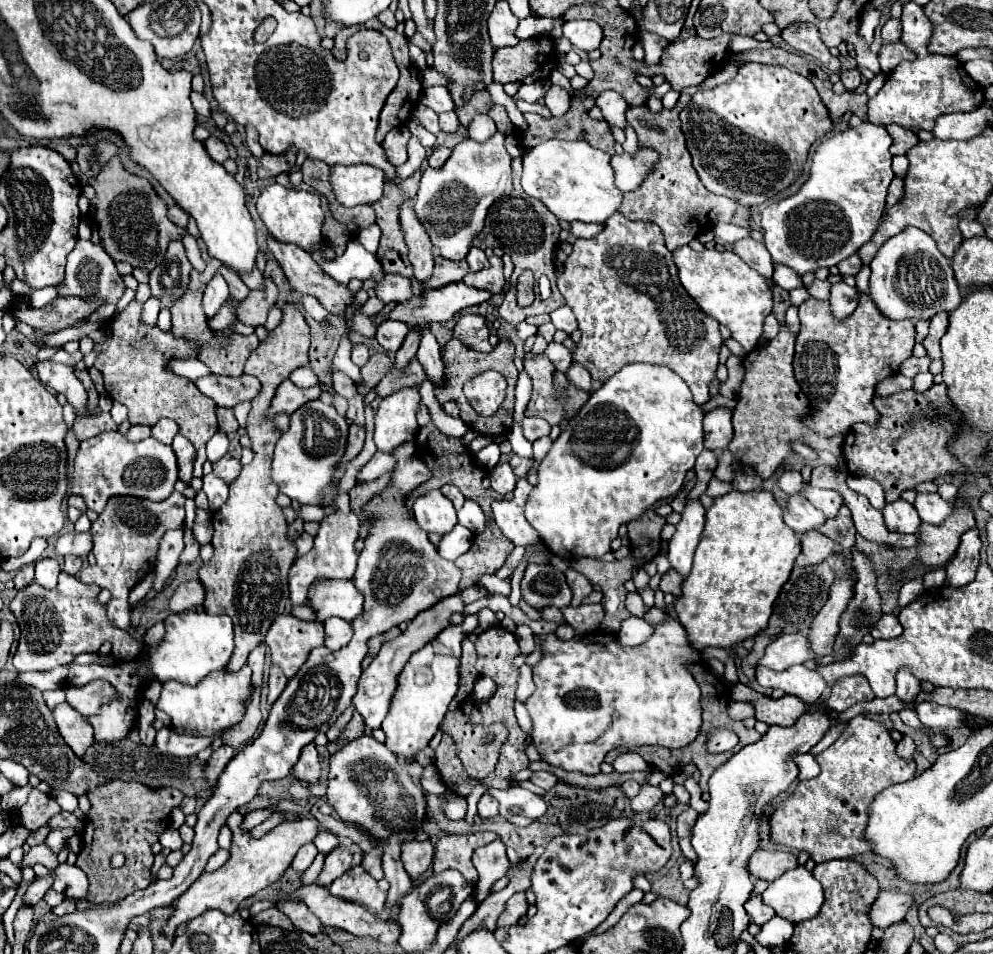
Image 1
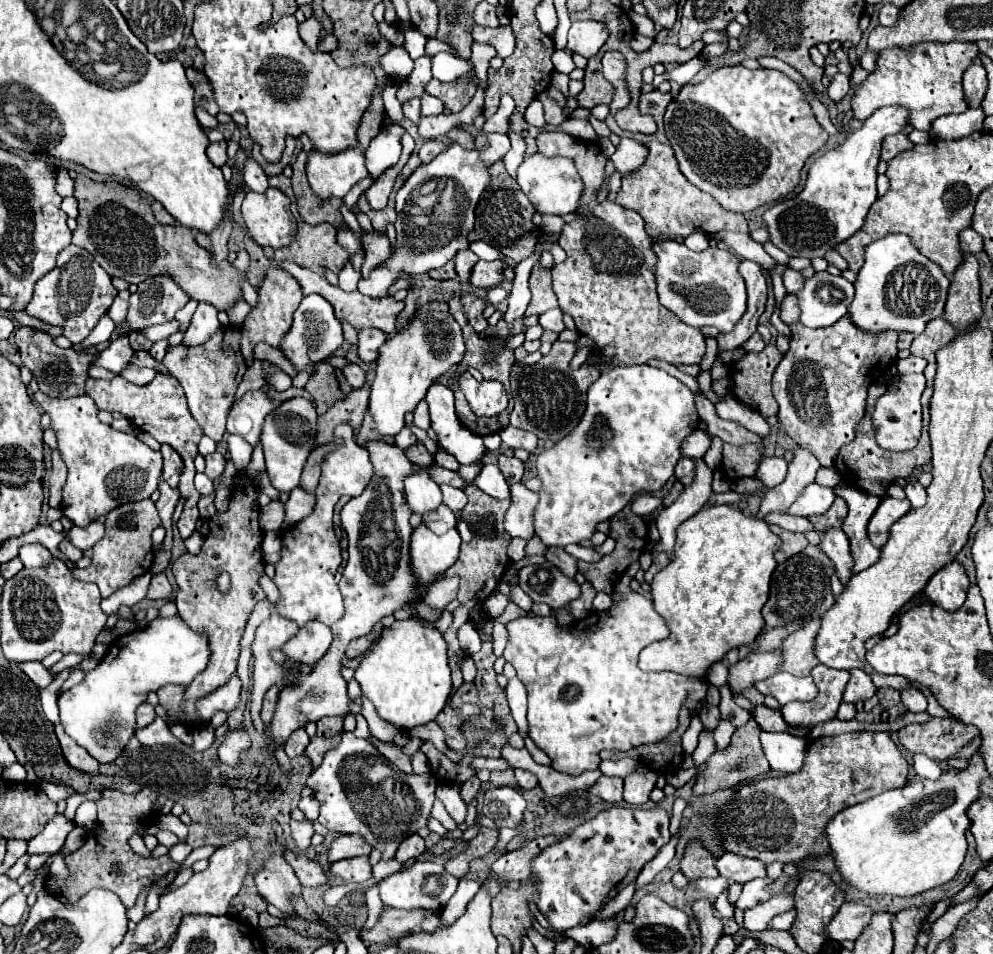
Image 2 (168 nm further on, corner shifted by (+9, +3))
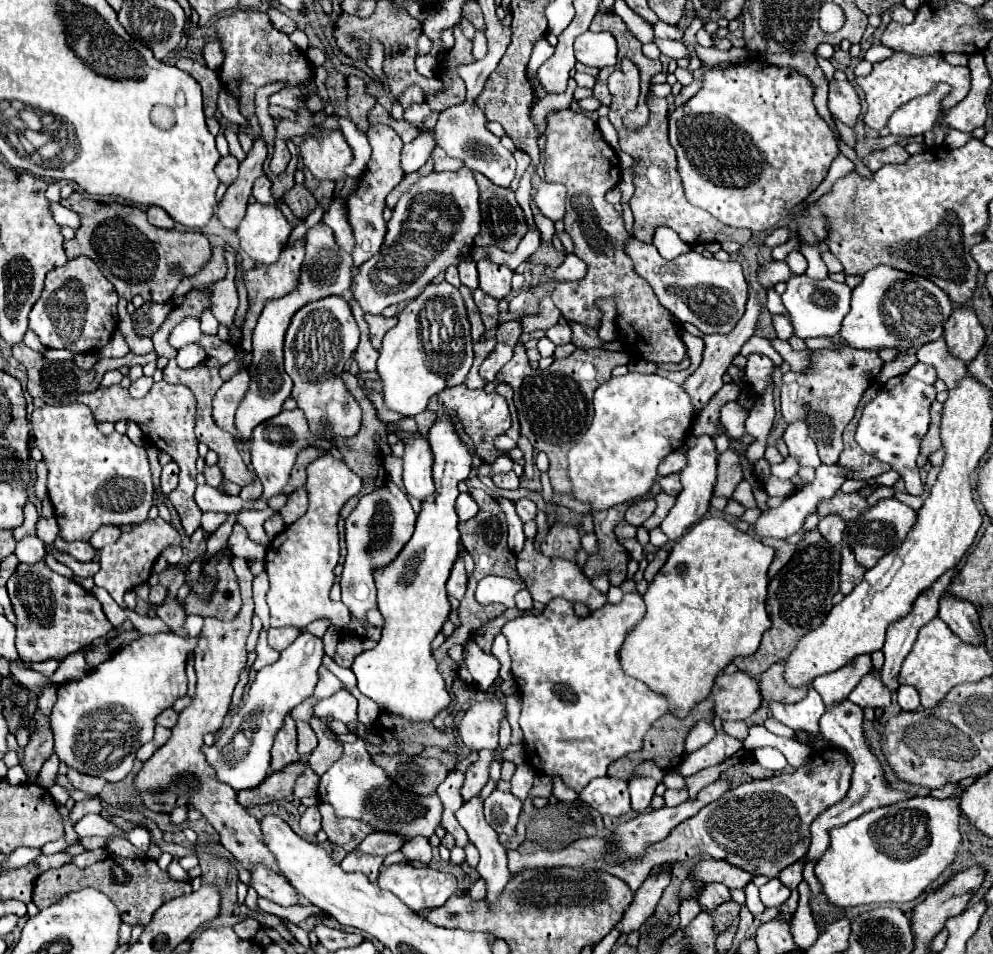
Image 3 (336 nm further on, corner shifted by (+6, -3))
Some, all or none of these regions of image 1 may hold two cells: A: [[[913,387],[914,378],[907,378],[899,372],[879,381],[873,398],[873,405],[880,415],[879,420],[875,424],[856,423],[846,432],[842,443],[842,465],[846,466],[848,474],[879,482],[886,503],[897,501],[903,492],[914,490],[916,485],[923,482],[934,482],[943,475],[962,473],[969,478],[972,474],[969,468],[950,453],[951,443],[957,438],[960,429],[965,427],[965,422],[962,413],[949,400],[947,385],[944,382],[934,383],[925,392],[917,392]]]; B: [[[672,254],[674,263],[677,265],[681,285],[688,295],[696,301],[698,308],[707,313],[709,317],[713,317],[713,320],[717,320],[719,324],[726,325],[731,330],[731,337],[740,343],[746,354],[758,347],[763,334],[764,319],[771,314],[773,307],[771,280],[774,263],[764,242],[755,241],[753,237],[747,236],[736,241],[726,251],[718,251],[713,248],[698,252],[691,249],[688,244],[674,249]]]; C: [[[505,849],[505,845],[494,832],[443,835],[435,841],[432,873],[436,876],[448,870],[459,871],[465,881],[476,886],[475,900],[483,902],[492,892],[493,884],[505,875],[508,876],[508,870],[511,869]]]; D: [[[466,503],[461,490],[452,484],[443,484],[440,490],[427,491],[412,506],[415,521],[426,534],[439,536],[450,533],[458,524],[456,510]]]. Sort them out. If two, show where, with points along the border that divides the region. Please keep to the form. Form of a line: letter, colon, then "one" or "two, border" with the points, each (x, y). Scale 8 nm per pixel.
A: two, border (912, 389), (899, 390), (883, 397), (875, 396)
B: two, border (729, 248), (750, 266), (770, 281)
C: two, border (497, 838), (486, 845), (479, 846), (472, 853), (471, 862), (478, 876), (476, 885)
D: two, border (440, 489), (454, 506), (455, 510)

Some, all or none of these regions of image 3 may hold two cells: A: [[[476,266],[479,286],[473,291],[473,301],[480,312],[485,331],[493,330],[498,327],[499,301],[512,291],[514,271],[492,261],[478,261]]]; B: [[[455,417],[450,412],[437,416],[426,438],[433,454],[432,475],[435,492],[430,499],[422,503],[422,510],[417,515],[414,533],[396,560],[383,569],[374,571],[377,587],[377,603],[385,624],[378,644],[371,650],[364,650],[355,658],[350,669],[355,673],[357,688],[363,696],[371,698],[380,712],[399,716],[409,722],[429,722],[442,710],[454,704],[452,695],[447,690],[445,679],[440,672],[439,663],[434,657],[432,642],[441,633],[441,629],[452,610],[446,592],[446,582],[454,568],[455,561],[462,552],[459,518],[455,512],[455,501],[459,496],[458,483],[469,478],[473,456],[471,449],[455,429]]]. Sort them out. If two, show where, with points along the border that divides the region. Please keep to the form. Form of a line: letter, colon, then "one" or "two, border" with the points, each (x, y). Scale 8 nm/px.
A: two, border (478, 286), (484, 293), (499, 300)
B: one

